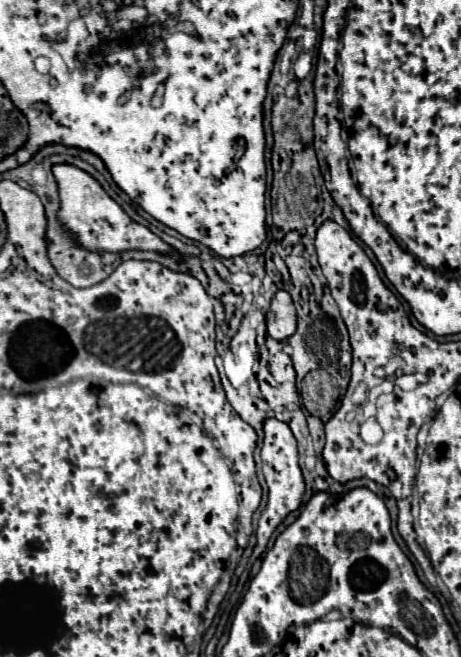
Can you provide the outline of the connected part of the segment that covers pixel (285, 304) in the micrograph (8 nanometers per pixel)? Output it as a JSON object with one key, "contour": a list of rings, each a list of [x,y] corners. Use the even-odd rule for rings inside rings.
{"contour":[[[279,290],[273,300],[267,314],[267,332],[275,340],[285,340],[295,332],[297,326],[297,314],[291,296],[285,290]]]}

